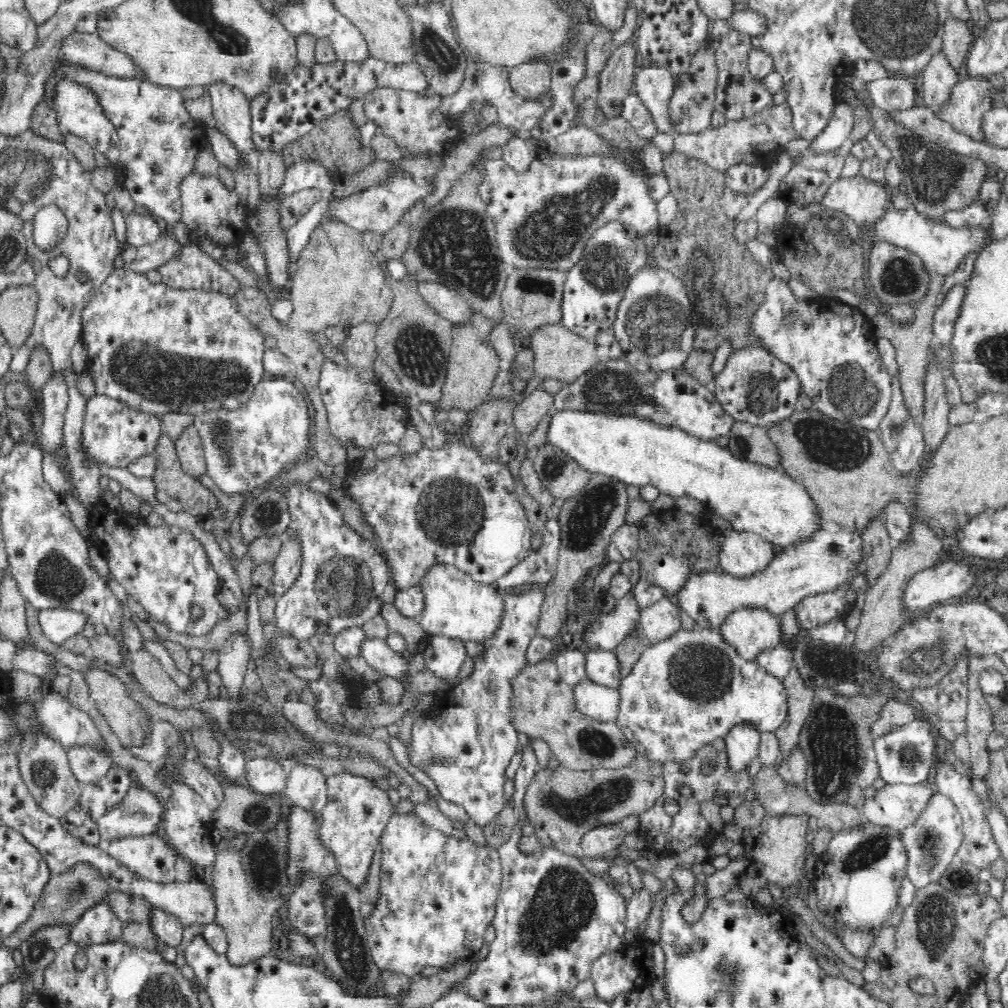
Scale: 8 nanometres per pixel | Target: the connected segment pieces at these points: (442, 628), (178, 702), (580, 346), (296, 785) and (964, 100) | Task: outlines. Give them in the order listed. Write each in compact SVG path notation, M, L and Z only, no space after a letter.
M444 564L430 568L420 583L424 585L426 593L426 610L420 624L428 635L444 635L464 643L477 642L484 646L502 628L506 612L504 591L495 585L475 581L456 567Z
M144 650L130 653L132 658L132 672L150 699L172 706L176 710L195 708L198 702L210 698L209 682L203 676L198 676L196 681L187 690L182 690L171 678L160 661Z
M560 323L538 328L532 334L526 346L534 351L534 372L532 378L527 381L527 387L522 394L523 397L536 391L539 385L542 384L542 379L546 377L569 383L580 378L582 374L590 372L592 368L598 366L598 362L601 362L598 358L598 352L596 352L595 340L582 338Z
M293 763L287 772L286 796L297 804L319 812L327 801L326 778L310 765Z
M966 75L954 85L952 96L937 116L950 122L960 134L976 142L986 143L984 116L992 110L996 100L992 76Z

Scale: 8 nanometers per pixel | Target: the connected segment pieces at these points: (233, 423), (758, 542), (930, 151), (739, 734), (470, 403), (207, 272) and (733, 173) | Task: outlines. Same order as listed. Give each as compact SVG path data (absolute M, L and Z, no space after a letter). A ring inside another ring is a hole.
M265 377L258 383L250 400L240 408L208 409L197 413L194 426L203 444L207 475L228 496L242 492L255 493L271 476L299 464L311 450L310 408L306 398L289 379ZM218 419L228 421L230 425L232 462L225 460L224 453L216 447L211 436L211 424Z
M734 529L722 531L719 564L735 577L751 577L765 571L774 560L777 549L761 536Z
M867 87L866 90L858 90L857 99L868 108L872 116L871 130L891 150L900 166L904 176L901 188L905 189L912 208L932 219L942 219L944 212L962 210L966 204L975 201L982 182L987 178L988 165L940 147L926 137L915 135L890 112L876 106Z
M739 725L725 738L727 771L740 774L754 762L759 751L759 734L754 728Z
M476 313L473 314L470 326L453 326L453 343L446 362L446 378L436 409L449 411L458 408L470 415L479 405L488 400L494 378L503 365L495 350L485 342L486 334L490 334L494 326L496 326L494 322Z
M198 242L184 247L177 260L164 264L159 271L162 282L170 288L217 292L228 299L235 299L234 296L242 290L240 281L208 254L204 254Z
M735 161L725 172L725 185L745 197L754 195L768 181L768 172L761 165L748 165Z

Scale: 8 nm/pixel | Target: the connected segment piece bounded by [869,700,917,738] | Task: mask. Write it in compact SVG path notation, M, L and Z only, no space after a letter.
M888 700L882 708L879 718L870 724L870 735L873 738L889 734L894 728L905 727L916 717L916 705L900 700Z

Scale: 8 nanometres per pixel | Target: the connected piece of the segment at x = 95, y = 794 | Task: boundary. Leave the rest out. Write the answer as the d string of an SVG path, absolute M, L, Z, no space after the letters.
M115 764L100 781L84 784L79 799L70 807L70 812L65 812L60 816L59 821L72 838L86 846L98 848L101 840L98 819L126 796L131 782L130 771L126 767Z

